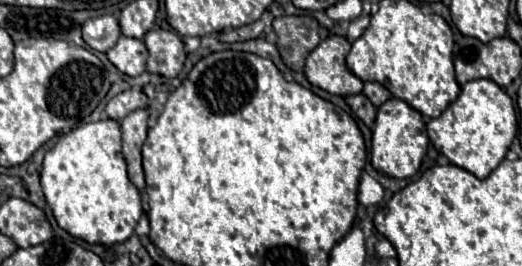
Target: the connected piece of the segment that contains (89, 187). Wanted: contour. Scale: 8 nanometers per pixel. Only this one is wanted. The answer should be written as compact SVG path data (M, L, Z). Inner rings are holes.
M112 118L90 122L86 126L80 126L64 134L56 142L56 146L46 152L42 162L40 182L42 182L46 202L52 208L58 226L90 244L118 244L122 240L128 240L134 232L136 222L142 216L140 190L130 182L126 160L122 156L120 124Z

